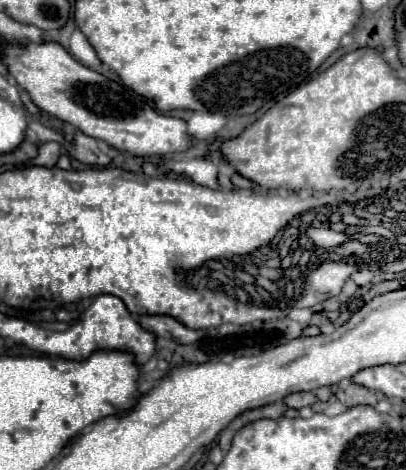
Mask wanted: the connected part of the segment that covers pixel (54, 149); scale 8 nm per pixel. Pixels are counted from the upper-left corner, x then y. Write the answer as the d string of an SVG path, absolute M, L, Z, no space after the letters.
M45 142L41 148L39 148L39 154L23 164L23 166L43 166L43 168L53 168L57 164L57 158L59 158L59 150L61 146L57 142Z

